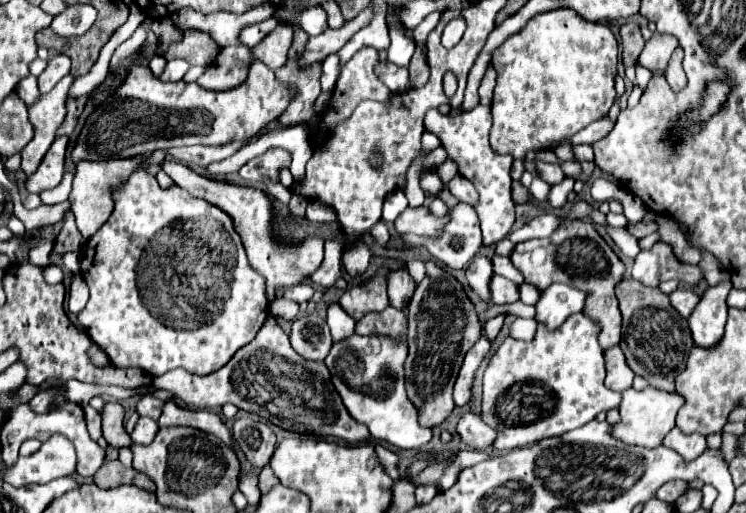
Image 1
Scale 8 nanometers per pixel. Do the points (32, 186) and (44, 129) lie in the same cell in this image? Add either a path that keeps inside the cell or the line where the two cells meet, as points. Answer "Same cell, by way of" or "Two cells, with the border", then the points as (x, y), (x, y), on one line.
Two cells, with the border (27, 175), (31, 175), (37, 170), (41, 160), (43, 160), (43, 156), (49, 151), (56, 137)

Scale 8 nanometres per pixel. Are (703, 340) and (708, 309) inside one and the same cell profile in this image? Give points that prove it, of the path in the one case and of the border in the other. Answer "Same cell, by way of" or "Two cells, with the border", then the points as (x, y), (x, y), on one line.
Same cell, by way of (706, 341)

